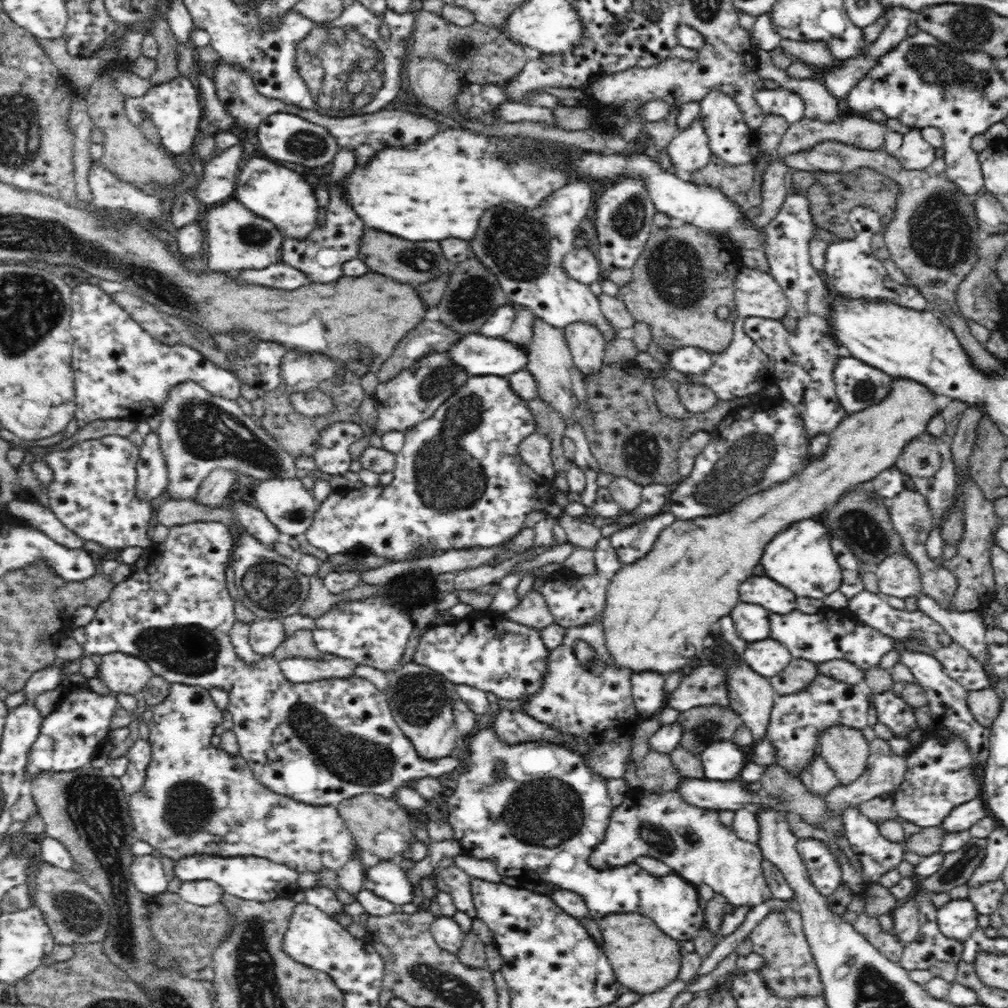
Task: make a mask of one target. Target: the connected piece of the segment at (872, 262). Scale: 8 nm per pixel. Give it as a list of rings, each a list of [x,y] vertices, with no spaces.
[[[857,207],[849,213],[848,220],[850,225],[856,228],[857,236],[854,240],[836,240],[827,247],[822,273],[825,284],[835,288],[836,292],[846,293],[848,297],[885,298],[910,309],[928,309],[927,301],[916,287],[898,284],[892,280],[882,262],[871,254],[875,247],[875,236],[881,235],[883,231],[882,217],[875,210]]]

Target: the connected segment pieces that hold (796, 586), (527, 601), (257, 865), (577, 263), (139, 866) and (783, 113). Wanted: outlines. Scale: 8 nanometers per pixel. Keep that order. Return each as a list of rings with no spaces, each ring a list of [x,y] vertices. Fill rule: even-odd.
[[[802,520],[780,532],[768,546],[762,558],[766,576],[790,588],[796,596],[821,599],[839,590],[842,584],[842,570],[836,564],[836,555],[830,548],[830,536],[826,526],[814,520]]]
[[[530,590],[518,603],[516,608],[508,611],[506,617],[522,625],[532,628],[546,628],[554,623],[552,608],[547,605],[542,593]]]
[[[194,854],[180,860],[174,860],[173,877],[182,882],[193,880],[213,880],[228,893],[238,898],[268,902],[277,898],[290,899],[294,894],[301,892],[298,883],[298,875],[289,866],[276,864],[271,860],[257,856],[222,857],[215,854]]]
[[[586,247],[574,248],[563,258],[563,268],[567,275],[583,285],[591,282],[600,282],[603,279],[602,266],[598,263],[596,256]]]
[[[154,854],[137,856],[129,869],[132,882],[140,892],[151,897],[168,890],[170,878],[164,873],[160,859]]]
[[[781,86],[776,89],[763,88],[754,93],[757,105],[764,114],[777,114],[788,124],[804,119],[804,104],[800,95]]]

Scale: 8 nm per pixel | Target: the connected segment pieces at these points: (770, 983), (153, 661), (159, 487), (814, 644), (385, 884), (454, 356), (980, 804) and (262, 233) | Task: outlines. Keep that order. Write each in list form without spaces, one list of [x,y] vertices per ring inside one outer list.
[[[772,910],[764,920],[749,934],[752,942],[752,953],[764,958],[763,965],[755,971],[761,974],[761,979],[769,988],[769,991],[778,998],[798,998],[798,996],[823,996],[820,973],[817,970],[815,960],[812,956],[806,935],[803,930],[803,918],[796,910]]]
[[[204,521],[188,523],[185,525],[174,525],[169,528],[167,539],[163,543],[152,543],[150,547],[143,549],[139,559],[131,565],[132,574],[118,584],[109,593],[108,600],[101,601],[96,606],[94,620],[91,620],[83,627],[70,627],[66,631],[76,643],[80,644],[86,655],[108,655],[112,652],[122,652],[131,656],[139,657],[146,662],[154,675],[164,678],[168,683],[187,686],[198,686],[206,689],[222,688],[229,696],[228,710],[234,719],[232,729],[237,736],[239,744],[239,756],[244,757],[248,763],[248,768],[253,776],[269,791],[277,795],[283,795],[298,803],[311,804],[316,806],[328,806],[328,804],[342,803],[348,798],[356,797],[365,793],[375,793],[384,798],[390,798],[395,793],[405,787],[410,781],[418,781],[427,777],[440,777],[458,768],[462,761],[455,756],[447,756],[436,760],[424,760],[416,752],[415,745],[396,725],[395,718],[392,717],[388,697],[384,690],[378,690],[374,684],[364,678],[342,677],[342,678],[322,678],[318,681],[305,681],[304,683],[289,682],[281,672],[279,662],[272,655],[262,655],[262,658],[254,664],[247,664],[236,655],[234,646],[231,644],[230,630],[237,621],[234,615],[235,598],[229,587],[228,571],[231,566],[230,554],[232,552],[232,534],[226,524],[214,521]]]
[[[156,431],[145,436],[144,444],[139,450],[139,458],[136,493],[144,497],[164,494],[168,484],[168,473]]]
[[[832,609],[828,612],[806,613],[790,612],[772,616],[770,639],[784,644],[792,654],[793,659],[803,659],[816,665],[829,661],[847,661],[855,664],[865,673],[880,664],[881,658],[896,649],[900,642],[914,642],[915,640],[896,640],[882,634],[879,630],[866,625],[856,619],[848,609]]]
[[[397,859],[380,861],[366,868],[362,888],[397,904],[399,907],[412,903],[414,890],[408,875],[398,865]]]
[[[468,333],[445,352],[452,364],[462,365],[469,376],[509,374],[527,368],[527,352],[508,340]]]
[[[982,797],[974,798],[950,810],[940,827],[946,833],[968,831],[978,820],[990,815]]]
[[[235,199],[224,200],[209,207],[202,216],[205,226],[205,253],[208,259],[206,271],[236,272],[240,270],[260,270],[270,264],[282,263],[280,250],[284,237],[268,219],[258,218]]]

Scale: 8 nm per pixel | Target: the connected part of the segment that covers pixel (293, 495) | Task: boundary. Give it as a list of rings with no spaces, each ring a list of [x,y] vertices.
[[[269,477],[268,480],[260,481],[253,490],[253,496],[258,502],[258,509],[268,517],[268,520],[286,539],[304,534],[312,524],[319,507],[315,496],[300,484],[300,480],[286,480],[286,477]]]

